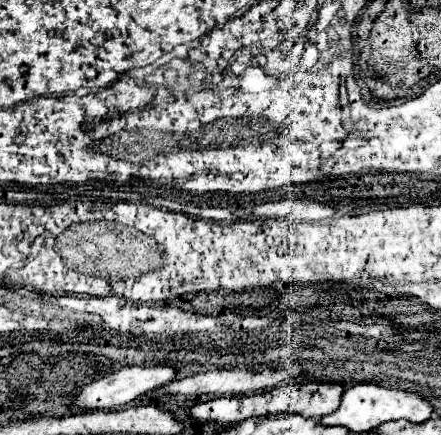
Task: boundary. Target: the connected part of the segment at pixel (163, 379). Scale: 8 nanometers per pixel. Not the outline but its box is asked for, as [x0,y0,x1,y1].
[72,365,178,409]

